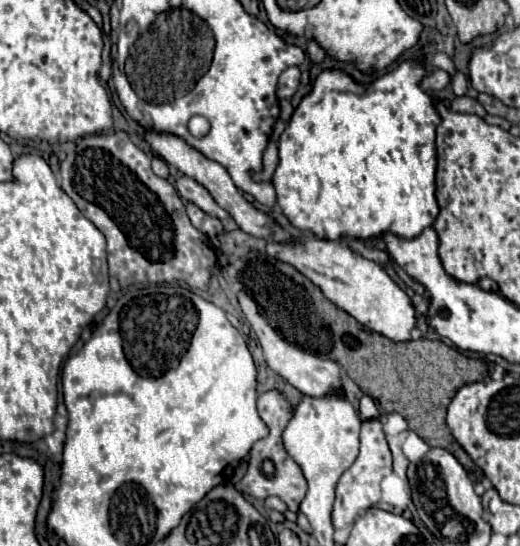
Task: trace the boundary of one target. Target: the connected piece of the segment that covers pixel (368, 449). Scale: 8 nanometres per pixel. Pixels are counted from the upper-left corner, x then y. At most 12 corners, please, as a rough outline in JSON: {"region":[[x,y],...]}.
{"region":[[363,421],[359,455],[337,483],[333,527],[381,499],[391,451],[381,421]]}

